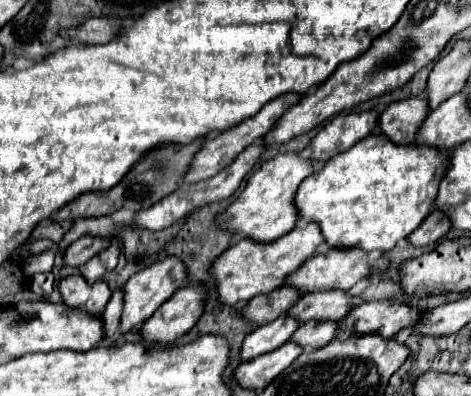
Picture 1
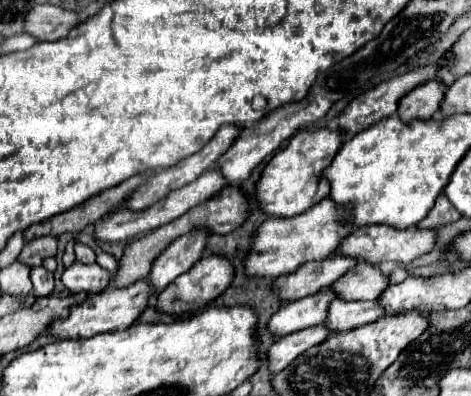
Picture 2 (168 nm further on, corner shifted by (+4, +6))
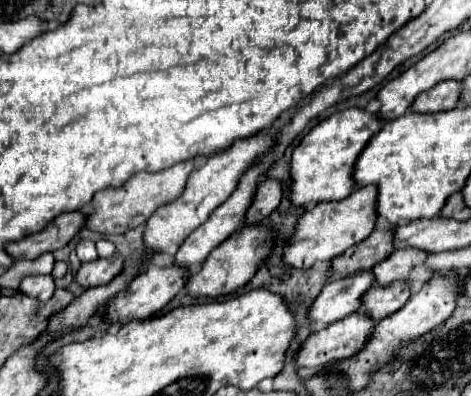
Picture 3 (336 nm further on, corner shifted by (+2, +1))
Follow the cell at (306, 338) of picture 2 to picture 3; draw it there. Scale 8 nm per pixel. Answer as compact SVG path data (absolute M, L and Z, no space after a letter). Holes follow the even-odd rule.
M360 309L354 315L330 323L322 331L310 335L310 339L300 349L296 363L298 367L312 367L354 357L364 349L372 333L374 321L366 315L366 311Z

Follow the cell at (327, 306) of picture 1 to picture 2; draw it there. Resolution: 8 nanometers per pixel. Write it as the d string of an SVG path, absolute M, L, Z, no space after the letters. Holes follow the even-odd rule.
M360 262L352 266L344 276L328 286L336 298L344 300L376 300L388 286L388 276L384 276L378 266L368 266Z

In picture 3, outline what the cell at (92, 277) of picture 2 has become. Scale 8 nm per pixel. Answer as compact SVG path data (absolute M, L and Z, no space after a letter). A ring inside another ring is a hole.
M114 253L108 259L96 259L90 263L84 263L78 273L76 273L76 281L84 287L98 287L98 285L106 285L110 283L118 273L122 273L124 269L124 257L120 253Z

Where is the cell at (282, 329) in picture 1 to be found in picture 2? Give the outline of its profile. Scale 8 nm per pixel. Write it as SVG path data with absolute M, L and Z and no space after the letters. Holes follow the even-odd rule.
M320 290L310 298L288 302L268 320L268 332L272 336L286 336L296 330L322 324L332 300L334 294L330 290Z

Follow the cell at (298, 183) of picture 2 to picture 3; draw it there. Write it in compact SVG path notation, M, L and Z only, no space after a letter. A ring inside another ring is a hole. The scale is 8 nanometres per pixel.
M350 107L320 121L294 149L292 155L292 203L308 209L322 201L340 201L348 197L356 181L352 177L354 163L362 149L368 145L374 133L382 127L382 119L376 113L366 113L360 107Z

